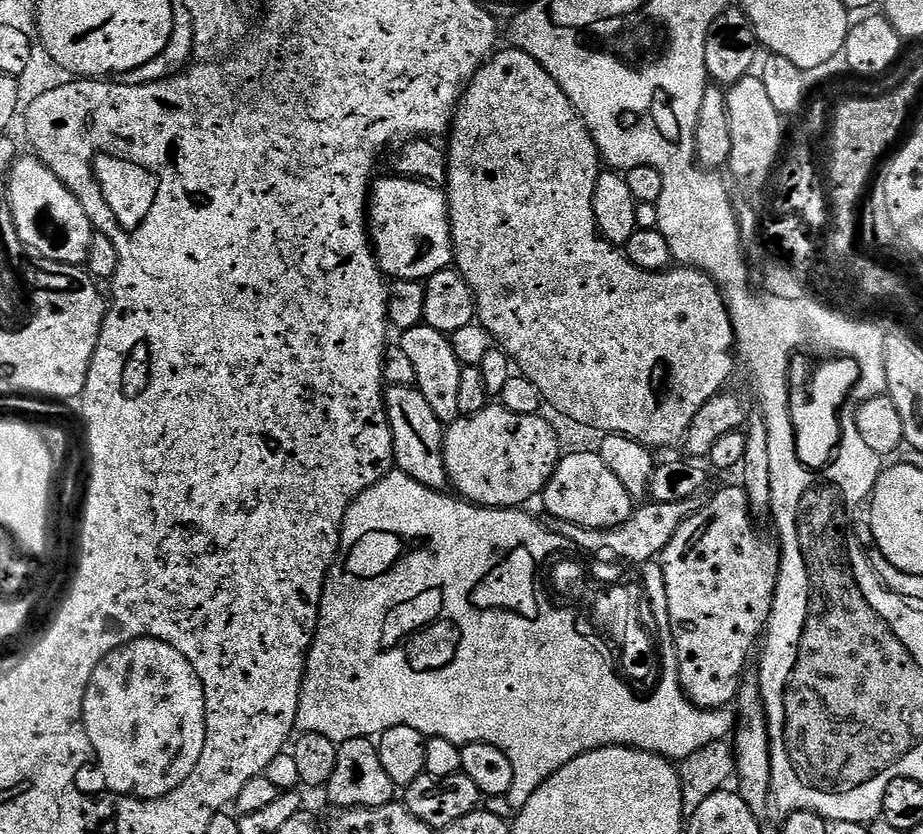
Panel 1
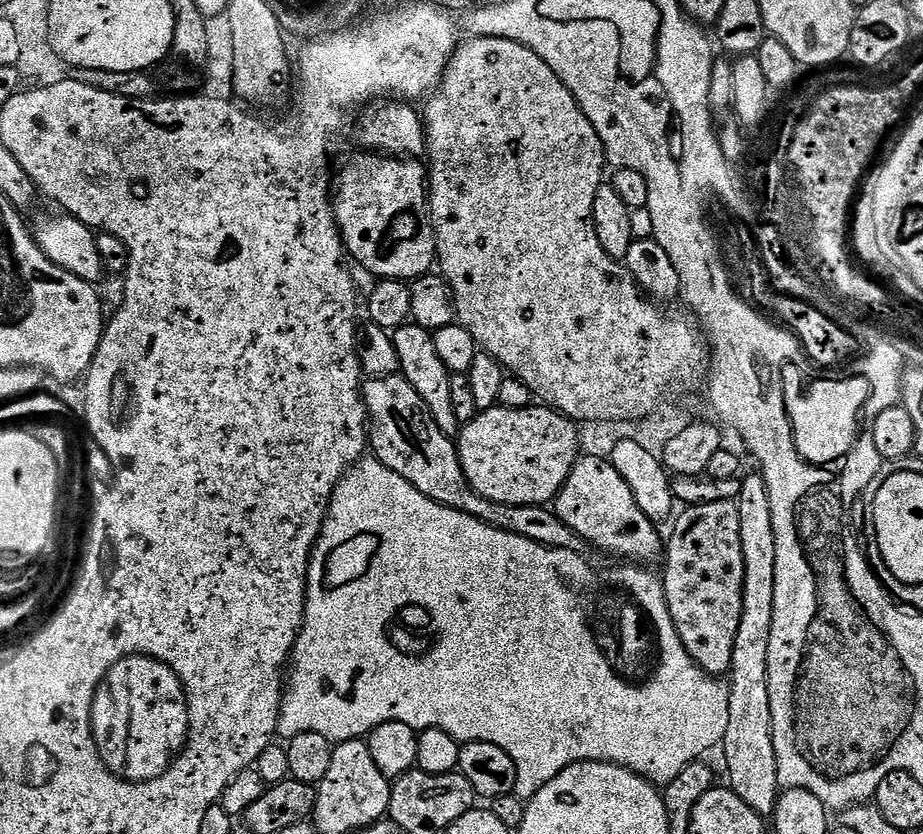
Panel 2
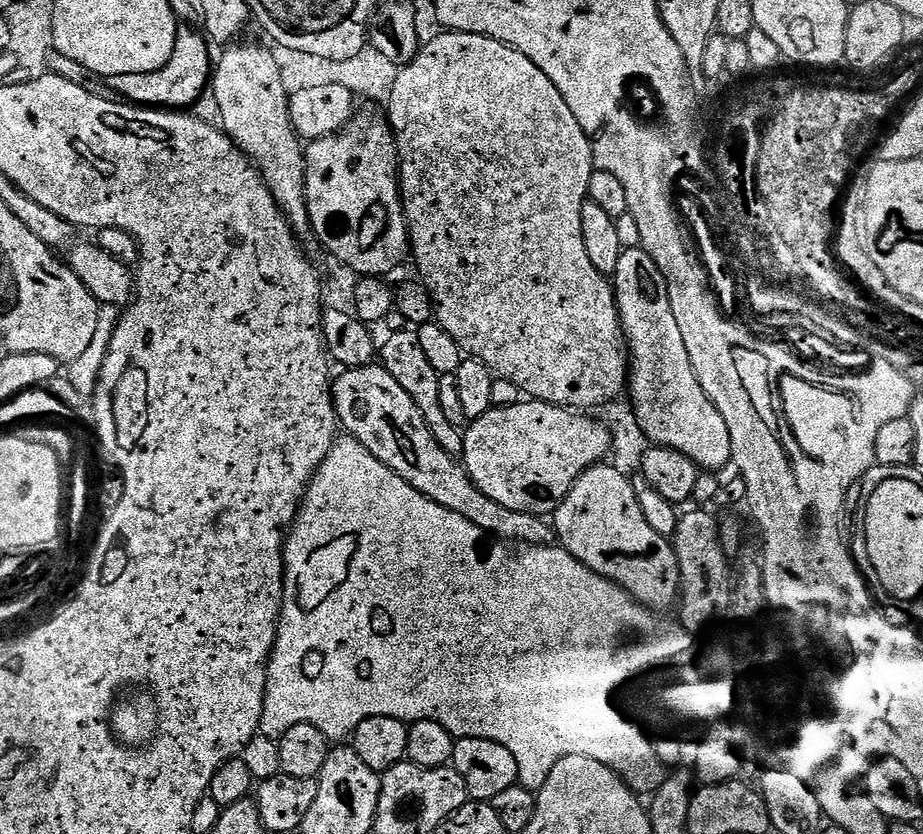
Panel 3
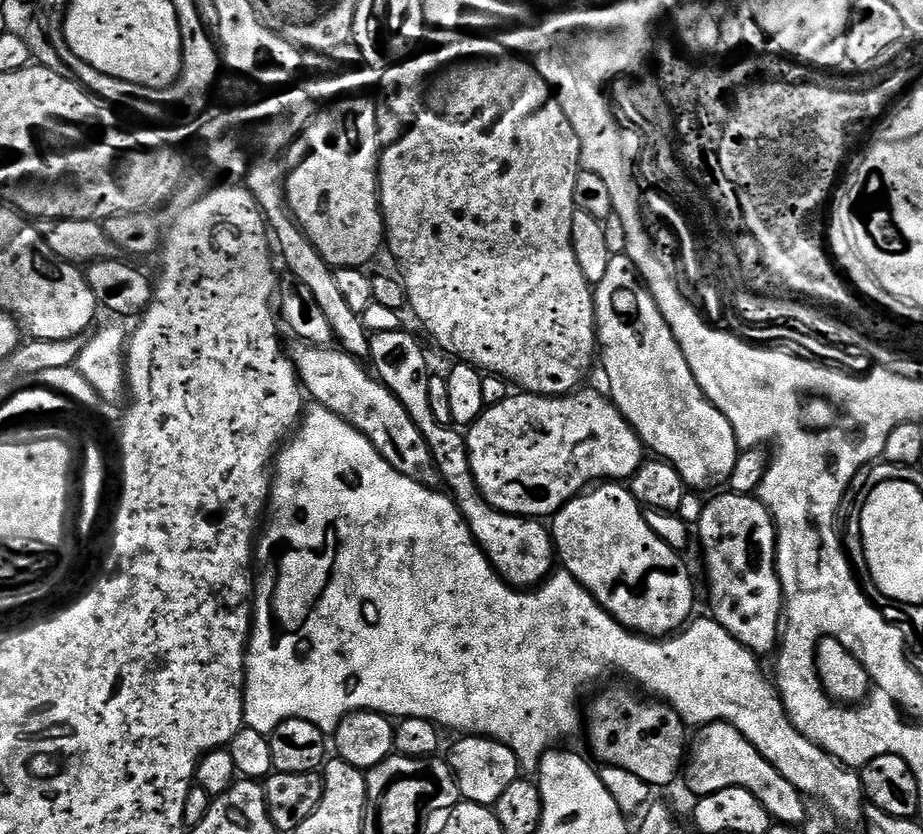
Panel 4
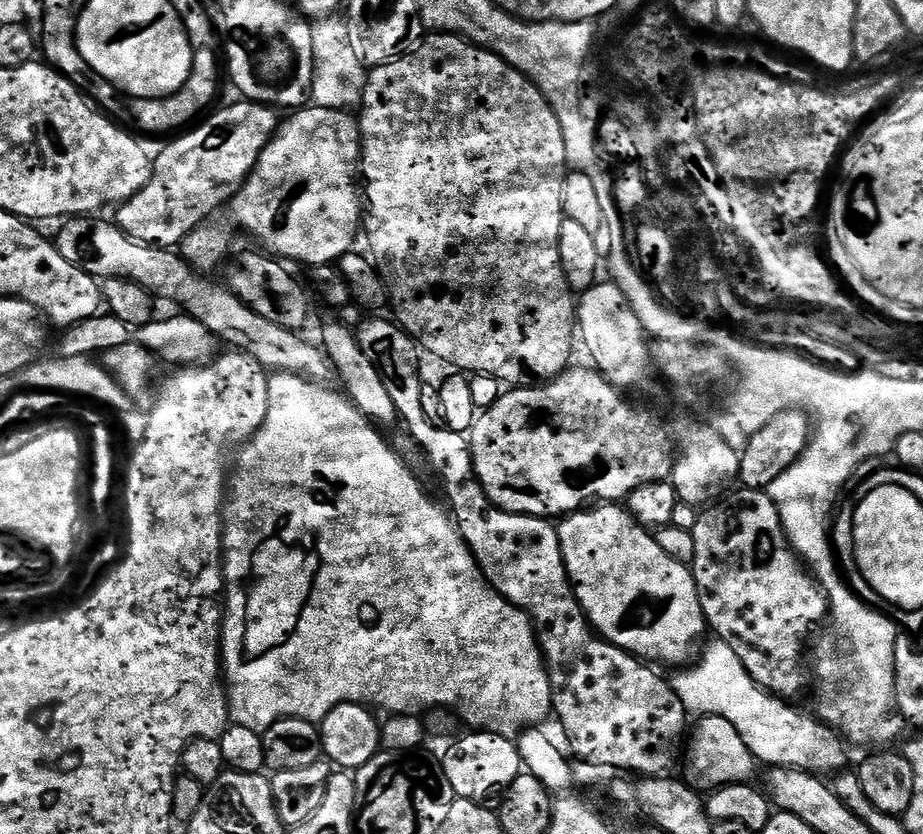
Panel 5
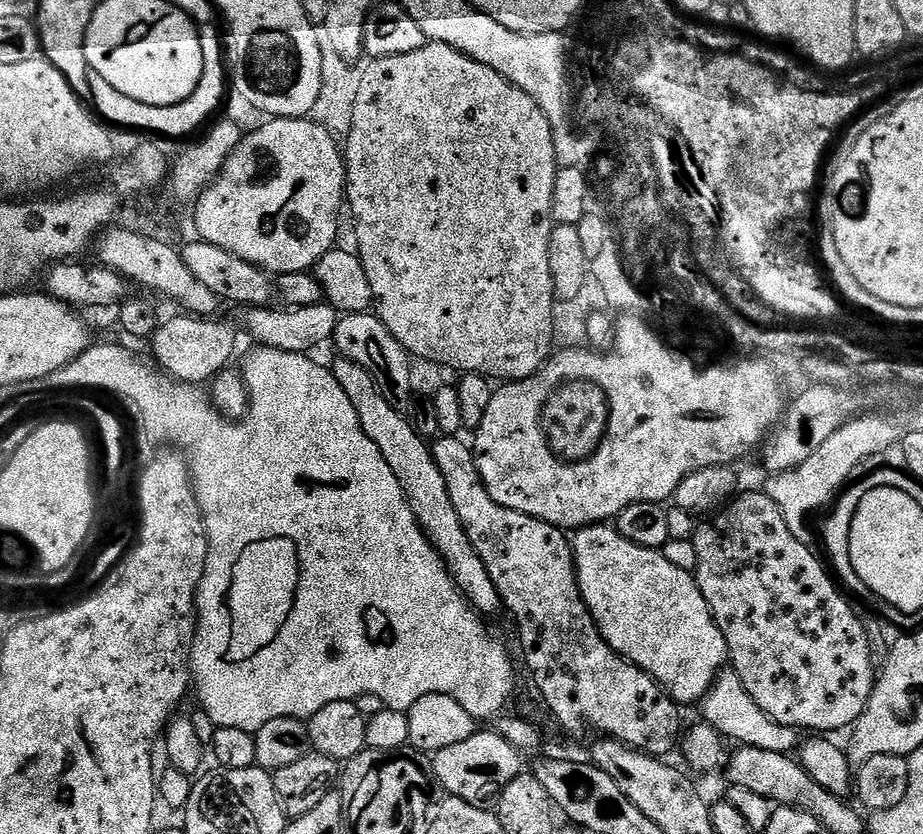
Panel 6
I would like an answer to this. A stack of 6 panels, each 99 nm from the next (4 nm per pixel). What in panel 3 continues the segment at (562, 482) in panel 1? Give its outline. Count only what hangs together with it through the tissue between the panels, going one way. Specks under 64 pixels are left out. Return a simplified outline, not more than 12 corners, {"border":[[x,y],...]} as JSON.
{"border":[[587,468],[555,510],[578,562],[647,608],[677,603],[673,541],[632,480]]}

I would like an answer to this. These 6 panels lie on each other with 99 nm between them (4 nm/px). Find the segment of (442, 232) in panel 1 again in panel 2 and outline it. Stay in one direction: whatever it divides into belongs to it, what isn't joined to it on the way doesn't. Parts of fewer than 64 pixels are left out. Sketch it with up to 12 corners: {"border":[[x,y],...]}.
{"border":[[360,154],[334,176],[345,253],[372,278],[433,271],[426,168]]}

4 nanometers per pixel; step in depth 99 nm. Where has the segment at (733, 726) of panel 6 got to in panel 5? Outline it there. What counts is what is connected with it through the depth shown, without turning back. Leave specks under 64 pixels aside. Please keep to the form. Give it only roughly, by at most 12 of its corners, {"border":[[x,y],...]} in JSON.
{"border":[[716,638],[671,677],[689,713],[732,723],[761,765],[836,774],[845,741],[759,688]]}

